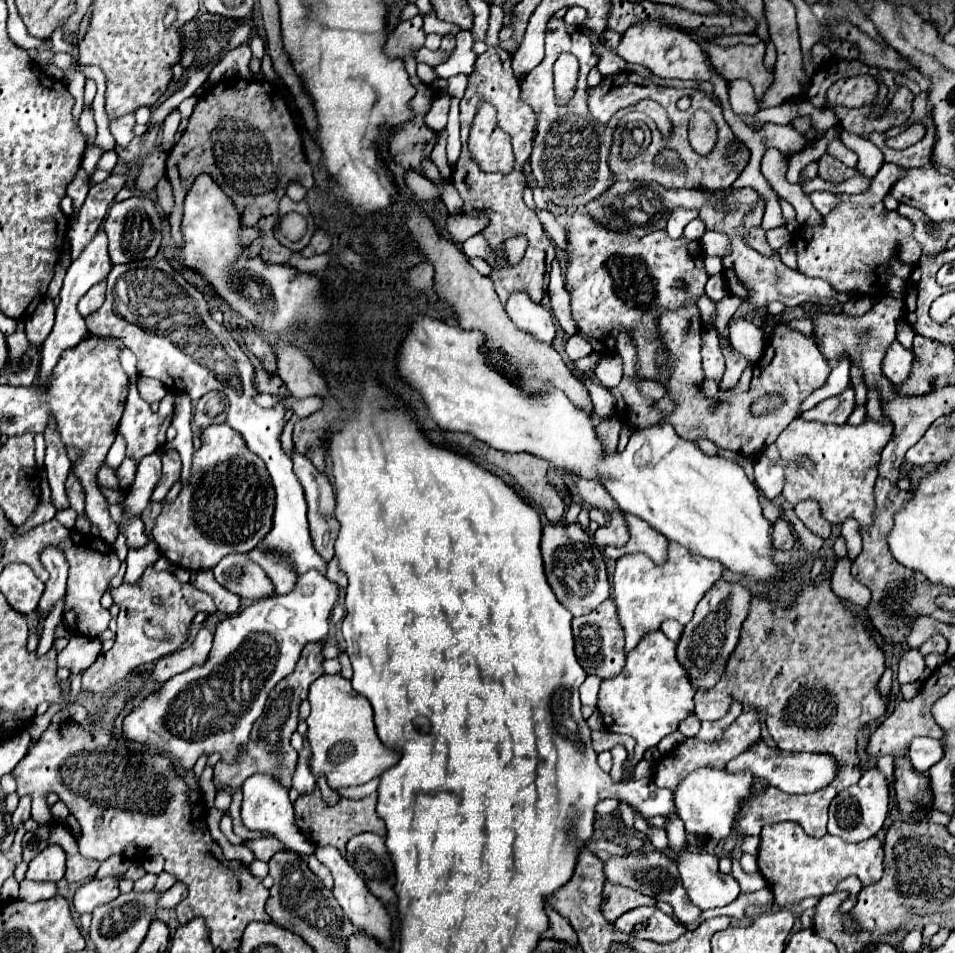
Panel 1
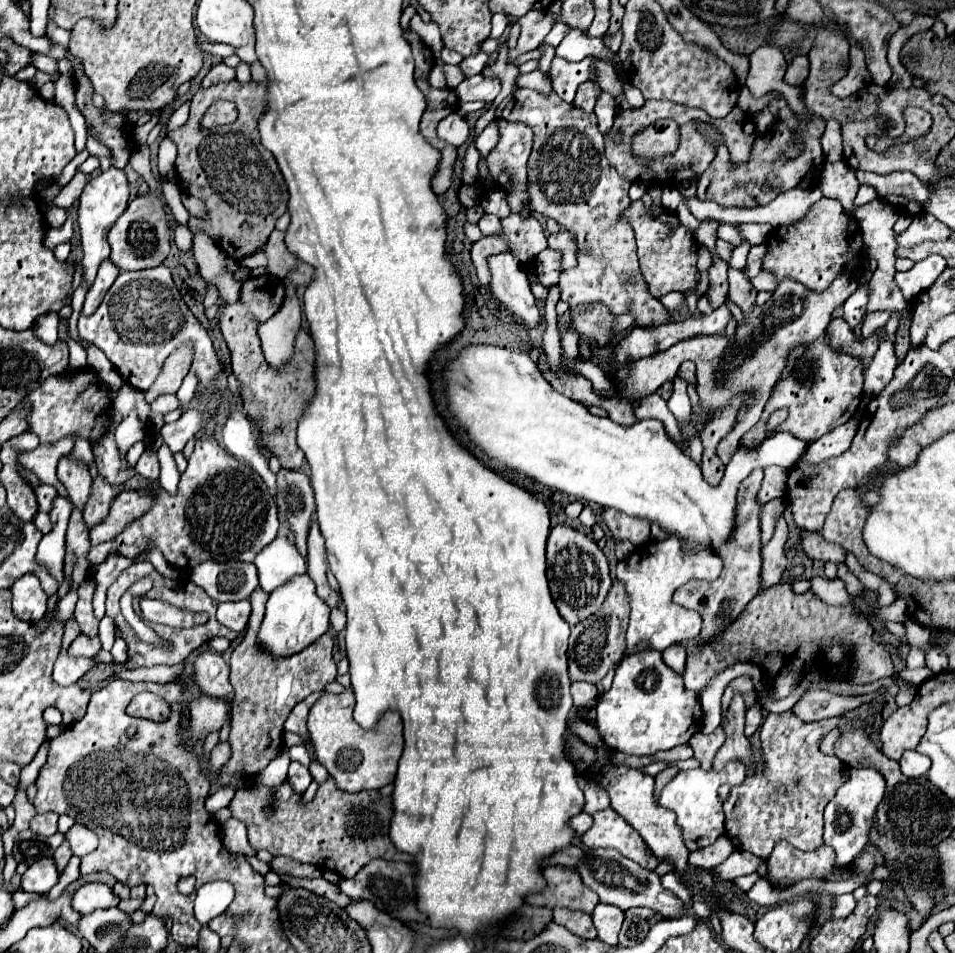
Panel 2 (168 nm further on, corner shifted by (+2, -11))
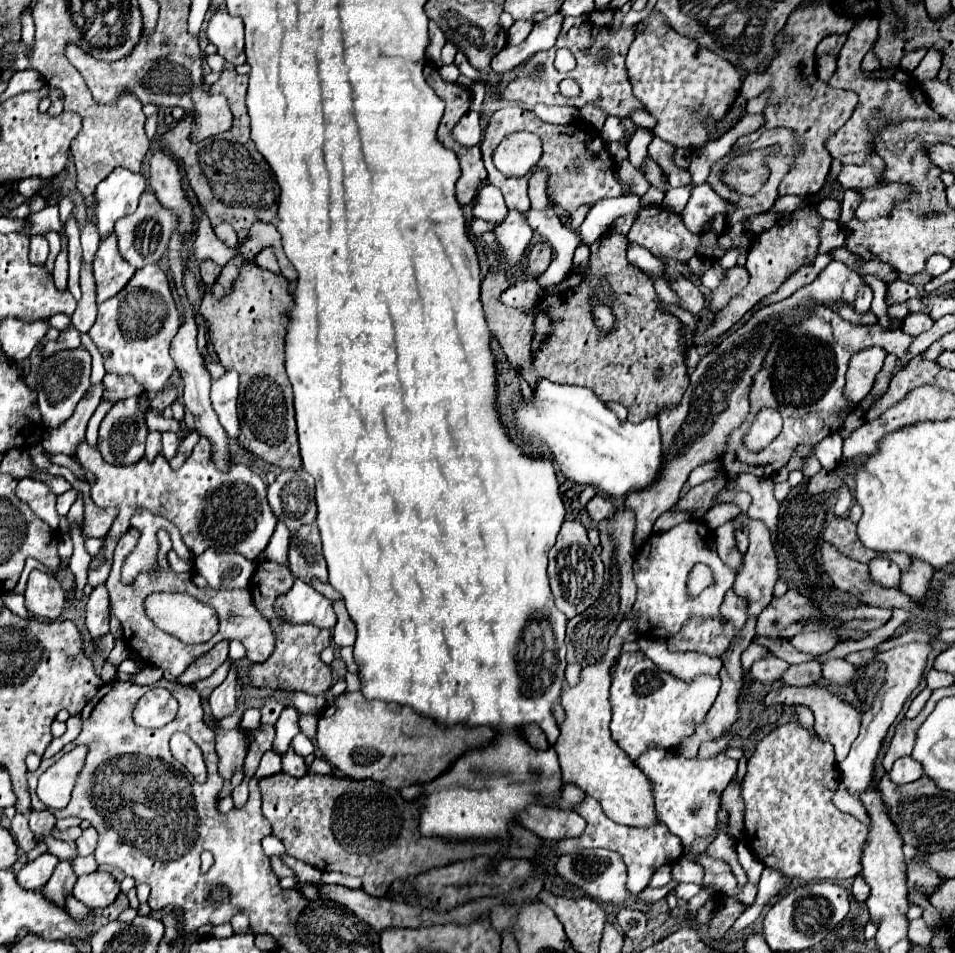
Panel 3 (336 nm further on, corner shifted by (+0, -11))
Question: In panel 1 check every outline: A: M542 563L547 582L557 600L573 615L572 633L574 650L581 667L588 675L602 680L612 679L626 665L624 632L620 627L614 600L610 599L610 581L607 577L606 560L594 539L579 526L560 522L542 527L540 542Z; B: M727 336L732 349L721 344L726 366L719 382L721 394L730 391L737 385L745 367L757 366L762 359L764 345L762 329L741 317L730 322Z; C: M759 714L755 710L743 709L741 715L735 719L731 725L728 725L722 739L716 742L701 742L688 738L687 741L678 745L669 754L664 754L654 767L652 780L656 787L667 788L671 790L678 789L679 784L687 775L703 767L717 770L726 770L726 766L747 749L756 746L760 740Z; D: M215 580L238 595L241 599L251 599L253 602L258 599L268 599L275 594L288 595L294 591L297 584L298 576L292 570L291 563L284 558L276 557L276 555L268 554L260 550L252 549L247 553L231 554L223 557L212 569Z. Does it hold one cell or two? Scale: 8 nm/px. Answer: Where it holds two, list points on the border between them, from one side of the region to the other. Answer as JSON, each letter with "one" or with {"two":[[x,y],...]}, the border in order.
{"A":{"two":[[608,598],[592,610],[574,618]]},"B":{"two":[[732,349],[737,350],[753,365]]},"C":"one","D":{"two":[[246,553],[261,567],[272,583],[276,593]]}}

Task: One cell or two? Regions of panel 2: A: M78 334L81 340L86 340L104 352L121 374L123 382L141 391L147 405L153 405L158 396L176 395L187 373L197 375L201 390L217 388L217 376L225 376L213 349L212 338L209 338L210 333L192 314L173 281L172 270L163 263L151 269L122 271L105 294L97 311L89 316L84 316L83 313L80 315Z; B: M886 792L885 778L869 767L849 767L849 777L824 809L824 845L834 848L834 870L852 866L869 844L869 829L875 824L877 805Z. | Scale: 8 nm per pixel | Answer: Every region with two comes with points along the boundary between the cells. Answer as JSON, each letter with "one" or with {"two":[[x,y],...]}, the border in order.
{"A":{"two":[[191,371],[193,345],[189,340],[185,340],[164,360],[155,379],[141,392]]},"B":"one"}

